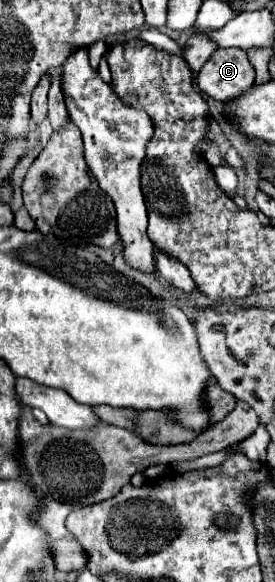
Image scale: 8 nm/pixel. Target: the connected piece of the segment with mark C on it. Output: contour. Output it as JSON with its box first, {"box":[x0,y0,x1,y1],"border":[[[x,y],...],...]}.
{"box":[196,49,254,101],"border":[[[216,49],[196,77],[198,89],[216,101],[228,101],[254,85],[254,67],[244,49]]]}

